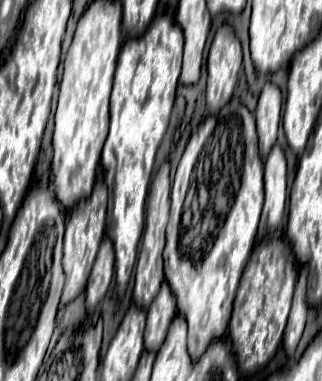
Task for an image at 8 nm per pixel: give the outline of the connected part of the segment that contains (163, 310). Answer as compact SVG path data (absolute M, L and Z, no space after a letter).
M167 284L161 286L161 292L153 300L147 310L147 326L145 326L145 350L159 352L163 340L167 336L167 328L175 318L175 298Z

